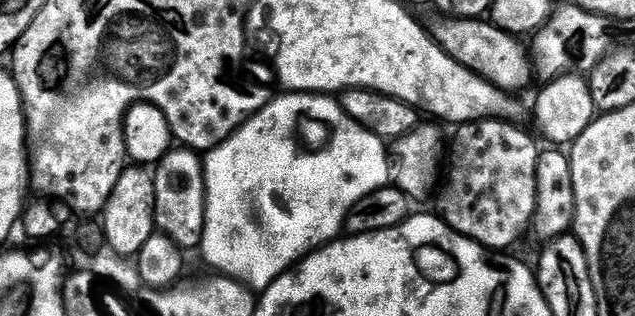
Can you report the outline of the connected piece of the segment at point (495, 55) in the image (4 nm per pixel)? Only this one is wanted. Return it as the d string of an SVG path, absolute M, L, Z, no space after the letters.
M441 18L441 21L431 28L431 32L437 45L451 58L455 58L455 62L467 66L467 70L479 74L487 82L505 89L510 94L517 94L520 88L528 86L529 79L534 79L535 64L529 61L529 56L521 45L524 43L510 32L496 28L488 19Z

